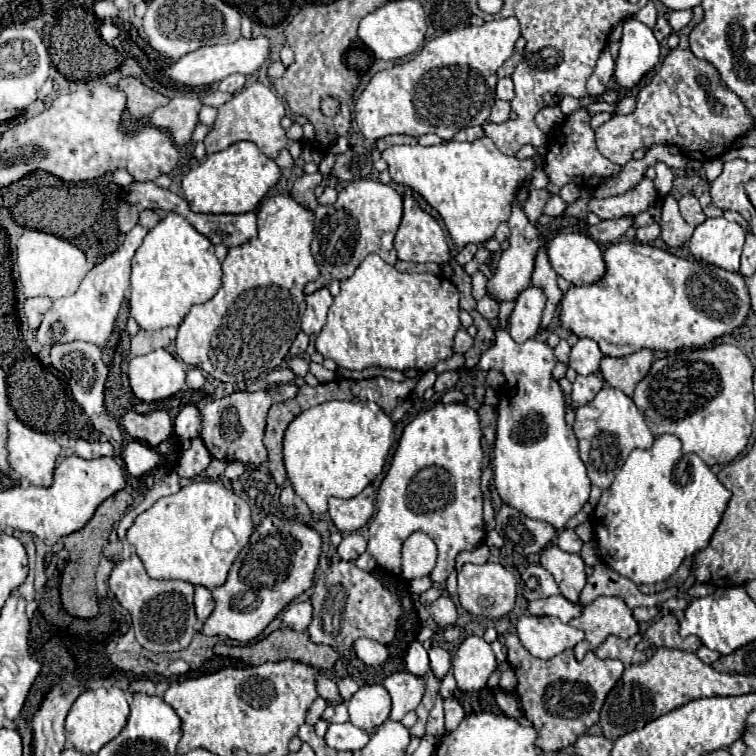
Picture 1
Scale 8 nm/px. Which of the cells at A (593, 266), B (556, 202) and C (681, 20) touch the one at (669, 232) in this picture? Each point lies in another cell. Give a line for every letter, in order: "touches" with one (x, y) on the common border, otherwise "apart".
A: apart
B: apart
C: apart

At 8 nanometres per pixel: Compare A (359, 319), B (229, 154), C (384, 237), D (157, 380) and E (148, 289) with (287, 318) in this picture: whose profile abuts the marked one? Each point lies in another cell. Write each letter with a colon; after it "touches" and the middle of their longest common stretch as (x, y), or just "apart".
A: apart
B: touches (260, 204)
C: touches (310, 245)
D: touches (181, 360)
E: touches (207, 300)

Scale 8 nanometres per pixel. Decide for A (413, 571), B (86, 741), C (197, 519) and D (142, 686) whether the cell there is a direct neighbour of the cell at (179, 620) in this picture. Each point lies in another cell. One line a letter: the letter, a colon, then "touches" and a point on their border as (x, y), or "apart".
A: apart
B: apart
C: touches (157, 578)
D: apart

